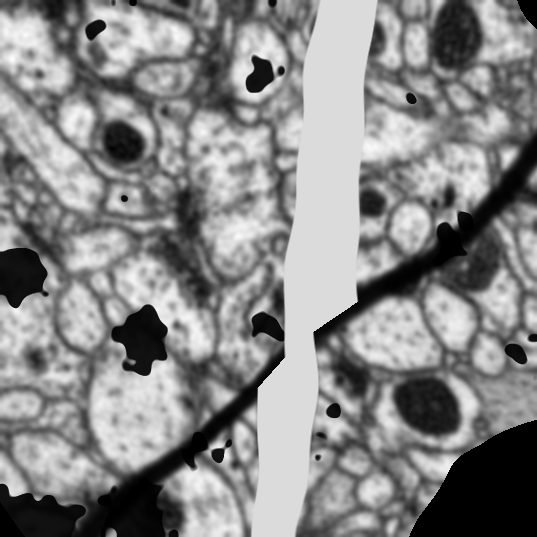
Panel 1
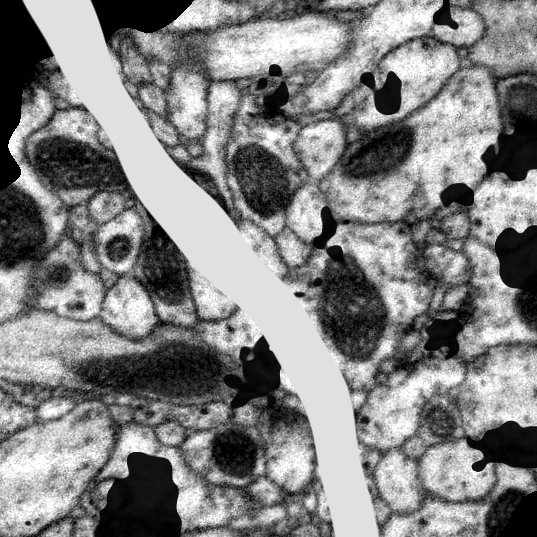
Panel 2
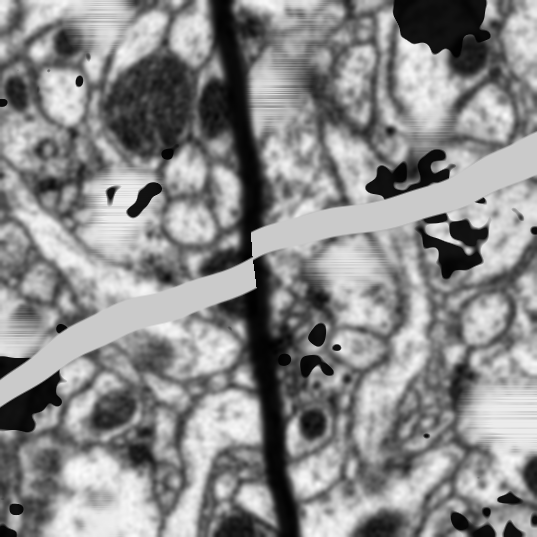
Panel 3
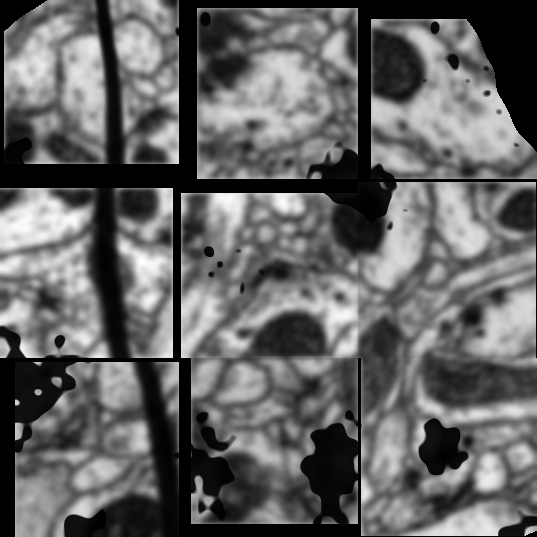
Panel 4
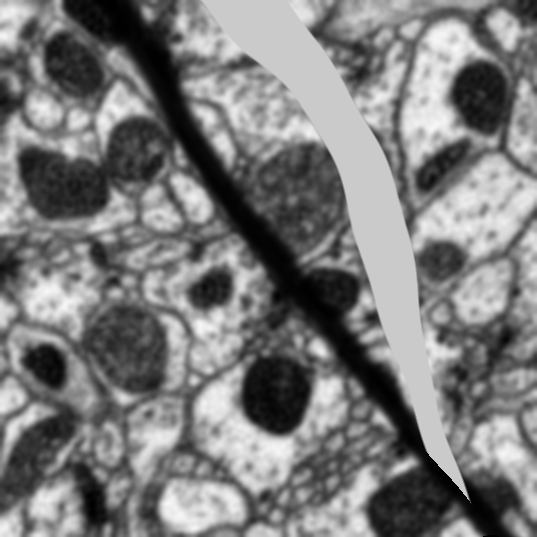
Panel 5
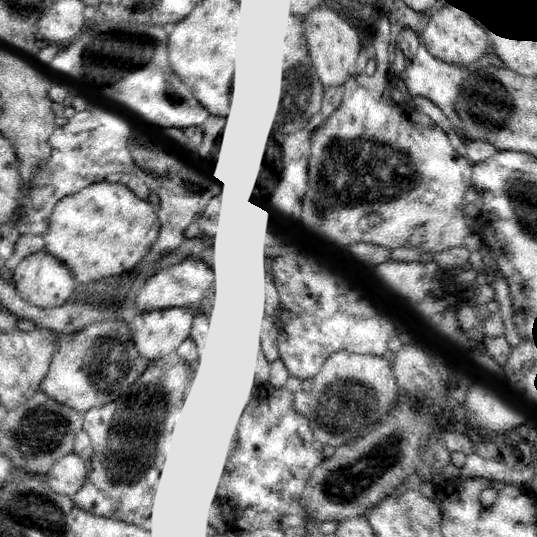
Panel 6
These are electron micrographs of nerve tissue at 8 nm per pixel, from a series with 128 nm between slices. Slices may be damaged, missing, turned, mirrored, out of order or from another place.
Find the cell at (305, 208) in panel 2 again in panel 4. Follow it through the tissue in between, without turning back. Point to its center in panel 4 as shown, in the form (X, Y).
(245, 384)

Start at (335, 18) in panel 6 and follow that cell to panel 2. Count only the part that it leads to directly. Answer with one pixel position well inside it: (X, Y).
(462, 470)

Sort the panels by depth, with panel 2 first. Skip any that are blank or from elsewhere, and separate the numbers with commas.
2, 1, 3, 4, 5, 6

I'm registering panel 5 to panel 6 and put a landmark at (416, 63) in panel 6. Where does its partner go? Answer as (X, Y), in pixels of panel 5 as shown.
(505, 403)

